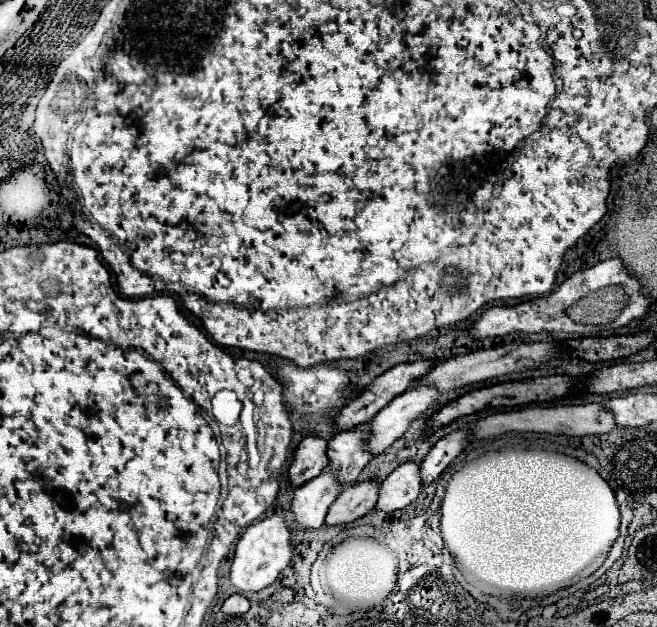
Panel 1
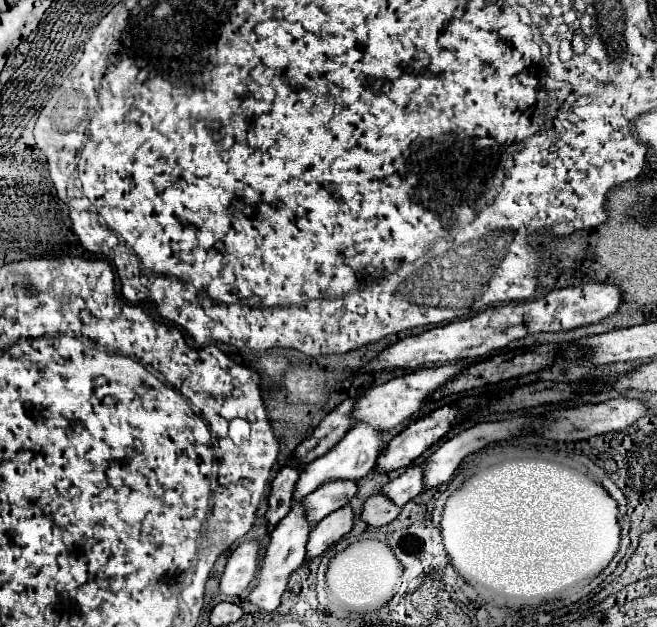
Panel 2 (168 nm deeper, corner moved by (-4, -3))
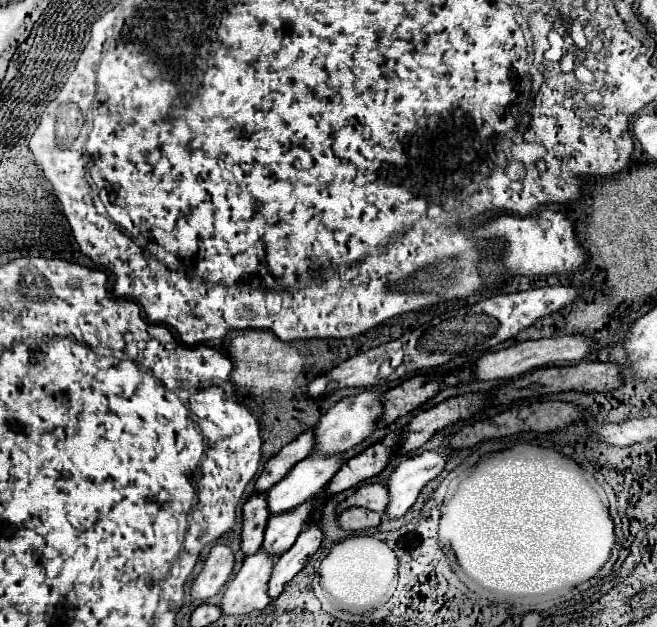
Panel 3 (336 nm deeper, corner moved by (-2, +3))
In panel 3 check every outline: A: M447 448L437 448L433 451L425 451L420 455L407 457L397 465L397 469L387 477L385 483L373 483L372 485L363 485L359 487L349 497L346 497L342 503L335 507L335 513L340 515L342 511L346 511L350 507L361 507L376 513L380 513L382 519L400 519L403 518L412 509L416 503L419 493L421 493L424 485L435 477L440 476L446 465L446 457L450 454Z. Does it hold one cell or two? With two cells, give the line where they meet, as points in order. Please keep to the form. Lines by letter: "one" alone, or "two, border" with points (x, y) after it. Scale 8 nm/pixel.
A: two, border (384, 484), (387, 489), (388, 503), (383, 515)

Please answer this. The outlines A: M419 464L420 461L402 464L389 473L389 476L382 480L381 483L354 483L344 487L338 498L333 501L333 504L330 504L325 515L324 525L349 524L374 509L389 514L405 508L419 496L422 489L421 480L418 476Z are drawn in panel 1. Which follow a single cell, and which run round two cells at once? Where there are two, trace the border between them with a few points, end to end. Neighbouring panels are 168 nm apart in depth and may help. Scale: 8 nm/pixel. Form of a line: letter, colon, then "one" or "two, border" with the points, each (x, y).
A: two, border (380, 483), (377, 488), (374, 508)

